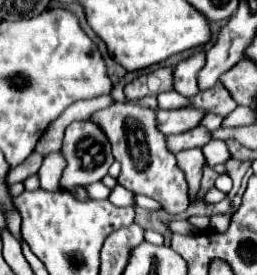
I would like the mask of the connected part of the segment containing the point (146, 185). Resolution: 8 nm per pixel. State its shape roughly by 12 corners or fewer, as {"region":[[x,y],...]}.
{"region":[[113,101],[87,119],[121,163],[119,185],[177,215],[187,181],[153,109]]}

